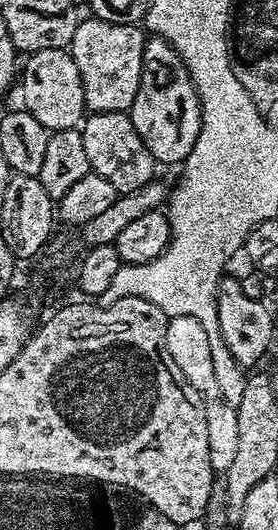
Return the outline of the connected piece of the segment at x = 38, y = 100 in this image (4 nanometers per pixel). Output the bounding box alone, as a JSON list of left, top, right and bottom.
[19,48,87,130]

